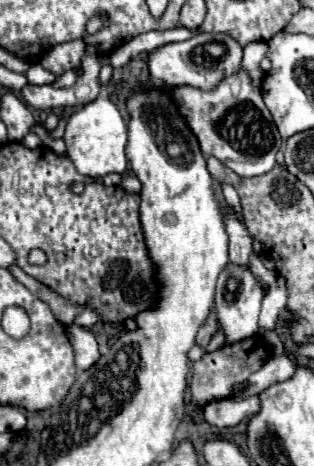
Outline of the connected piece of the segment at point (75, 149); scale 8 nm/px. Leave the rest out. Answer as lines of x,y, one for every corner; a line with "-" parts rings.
100,72
100,94
94,102
86,104
84,108
72,112
66,132
64,132
64,142
68,150
68,158
76,166
76,170
84,176
96,178
96,176
106,176
110,172
122,174
128,168
128,160
124,154
126,146
126,124
124,118
120,116
118,108
110,100
110,72

